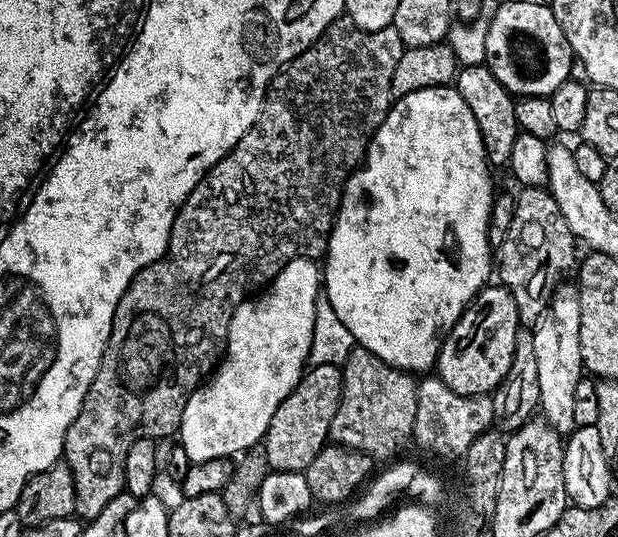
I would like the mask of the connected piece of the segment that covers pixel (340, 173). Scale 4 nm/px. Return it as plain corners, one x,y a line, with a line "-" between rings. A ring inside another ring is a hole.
336,24
322,34
309,49
303,50
296,58
288,62
278,74
275,75
263,100
263,111
257,116
253,128
241,136
241,140
217,164
204,174
203,179
193,188
193,192
183,202
183,207
171,225
171,234
167,238
167,250
155,262
144,266
135,273
135,279
127,285
127,290
121,296
117,308
113,312
111,321
111,335
107,347
99,361
99,371
89,384
89,392
81,404
78,416
67,430
67,439
63,441
63,458
65,464
73,474
75,485
75,514
80,519
90,520
96,518
118,494
124,493
125,487
125,456
136,438
160,439
178,435
181,416
185,412
185,404
189,396
201,383
216,369
221,355
227,345
229,324
233,320
233,312
248,297
247,289
250,286
263,288
270,283
272,278
285,263
294,258
322,259
327,253
327,241
335,223
335,213
339,210
339,201
343,195
343,185
353,171
359,169
363,157
367,155
367,146
377,128
391,111
393,95
393,68
397,68
397,60
401,60
405,47
401,36
396,32
394,25
381,28
377,32
362,30
350,24

